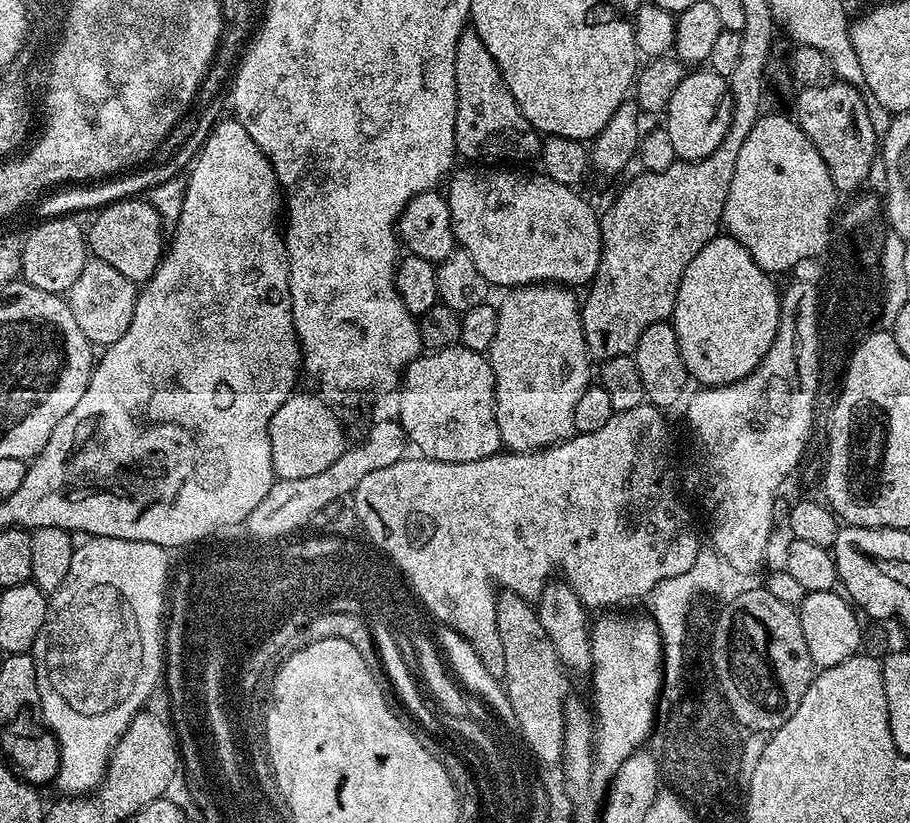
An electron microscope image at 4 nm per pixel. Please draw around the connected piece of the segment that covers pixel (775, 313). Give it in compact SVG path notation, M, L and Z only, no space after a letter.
M717 234L713 240L706 242L706 246L702 246L702 250L698 250L698 254L694 254L694 258L690 258L690 266L686 266L682 282L678 286L670 323L678 338L682 362L689 377L695 383L697 380L697 385L738 382L755 371L762 362L778 334L780 318L781 293L778 288L776 290L776 284L772 280L775 279L761 270L752 255L727 234Z

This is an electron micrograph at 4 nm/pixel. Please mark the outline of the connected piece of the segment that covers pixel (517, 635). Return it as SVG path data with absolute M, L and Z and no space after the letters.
M501 591L496 598L498 638L502 638L504 693L514 706L515 727L528 743L527 751L546 767L552 768L564 759L564 676L566 669L554 650L554 642L542 630L539 611L516 592Z

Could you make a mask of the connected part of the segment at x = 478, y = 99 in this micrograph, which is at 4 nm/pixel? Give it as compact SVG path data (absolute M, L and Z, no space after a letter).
M466 30L458 38L454 54L456 79L456 150L468 162L512 162L528 160L537 155L542 143L541 133L522 114L514 94L506 86L486 42L474 30Z

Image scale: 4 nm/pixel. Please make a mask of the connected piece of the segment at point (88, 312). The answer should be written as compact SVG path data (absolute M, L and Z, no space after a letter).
M90 258L82 266L82 274L78 274L74 286L66 290L66 299L70 314L74 314L74 322L78 322L78 330L82 330L82 334L86 334L93 345L107 346L118 342L118 338L122 338L122 334L126 334L130 327L137 291L137 285L130 278L118 274L114 266L106 266L106 262Z

